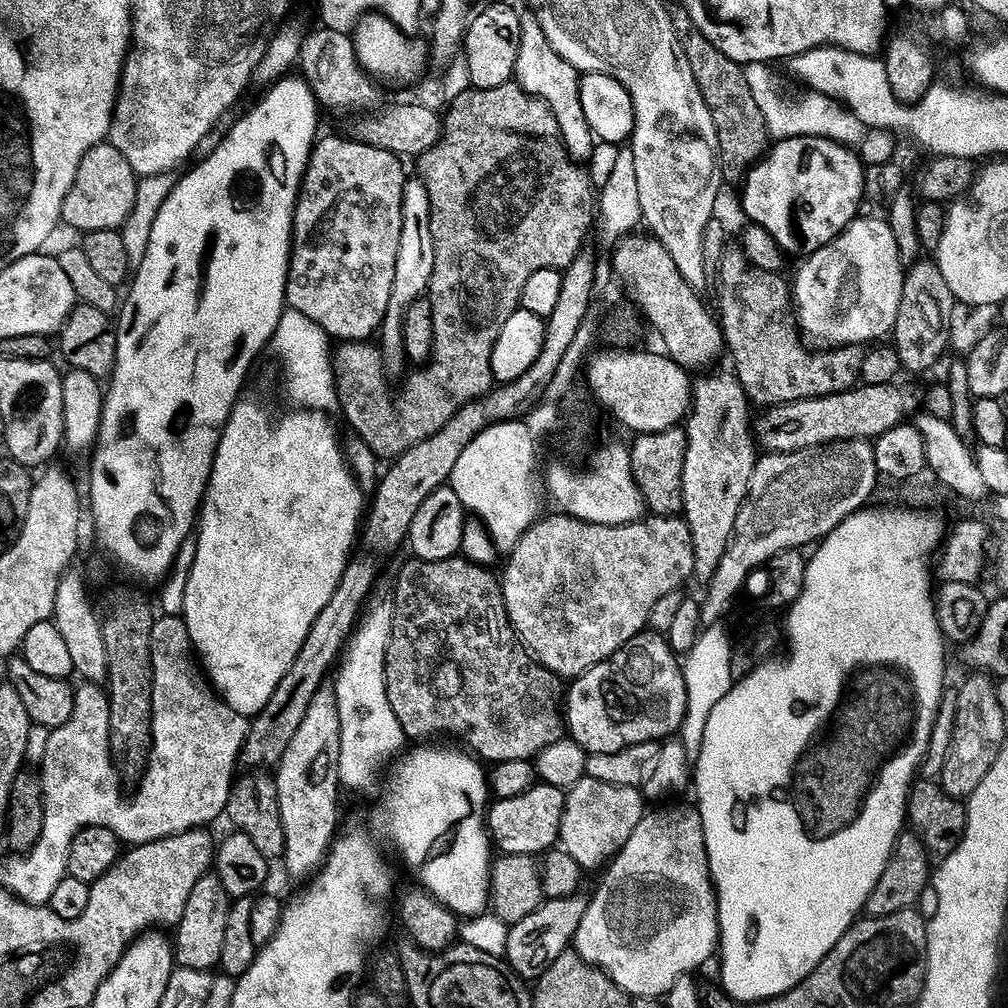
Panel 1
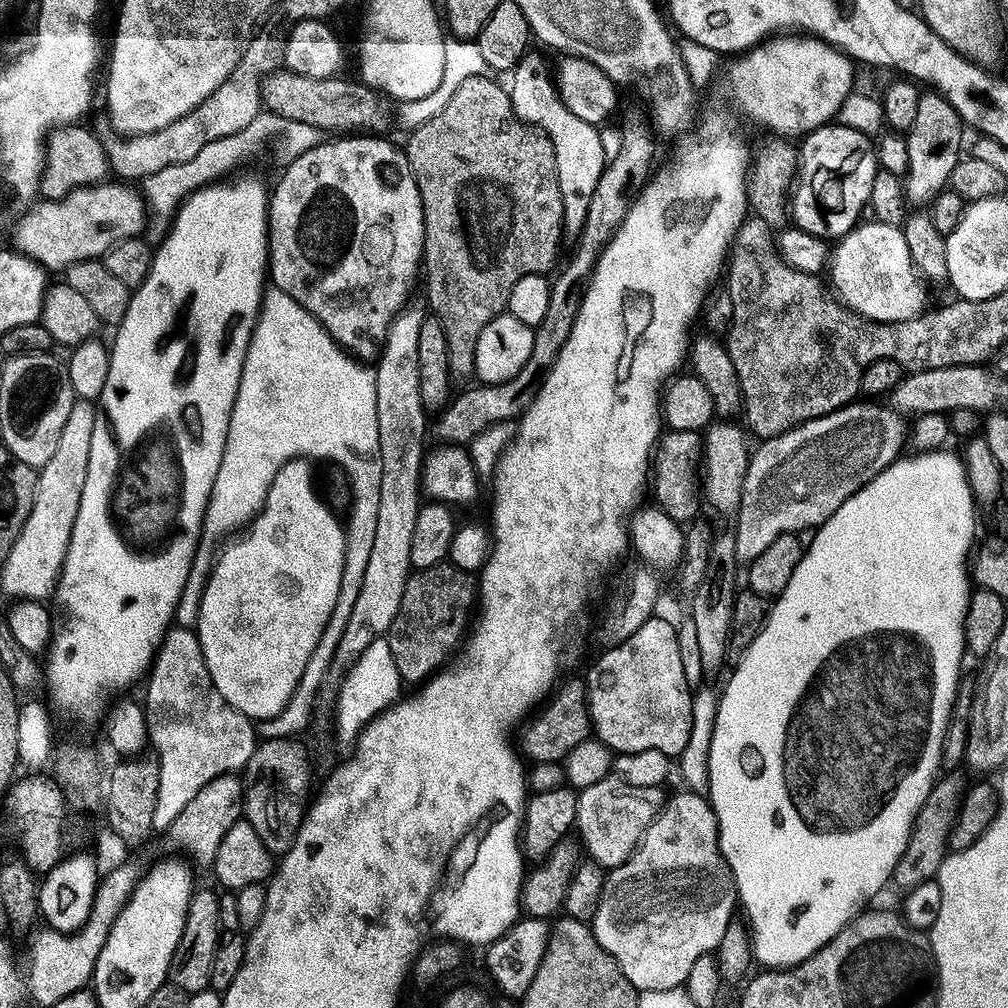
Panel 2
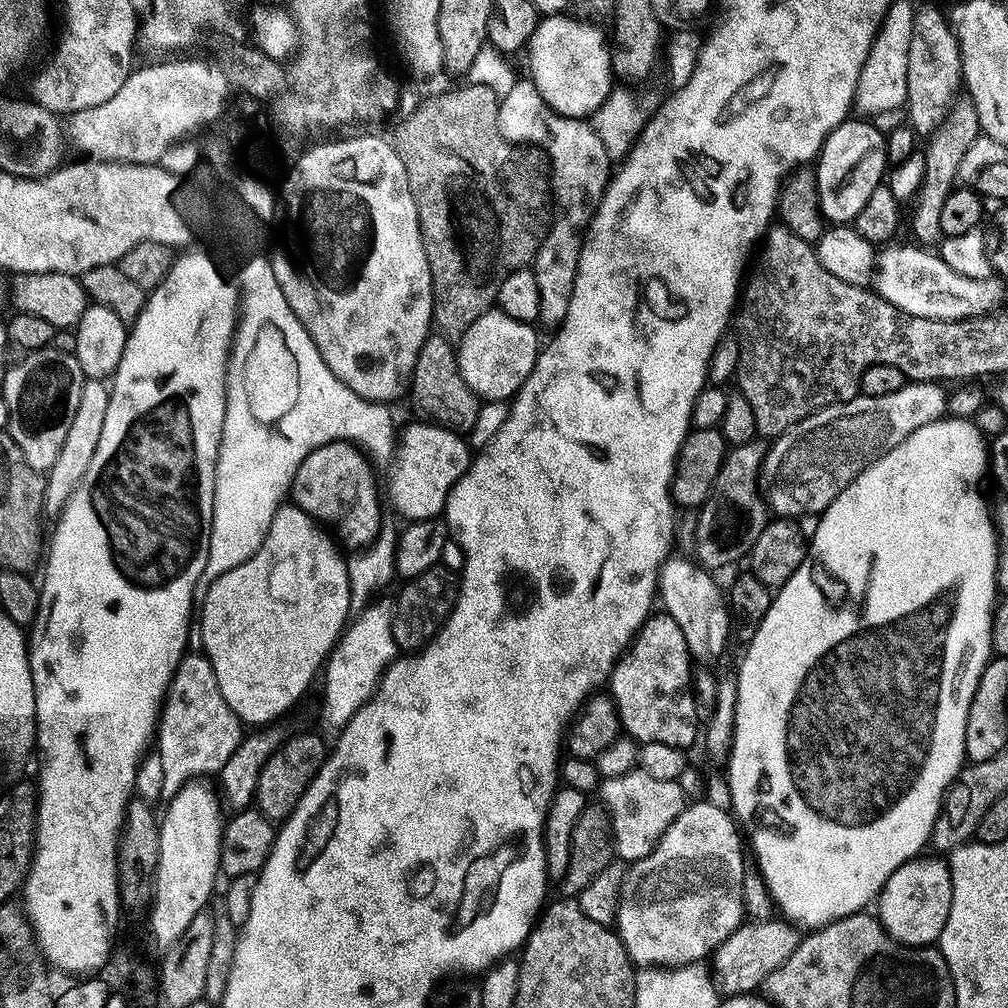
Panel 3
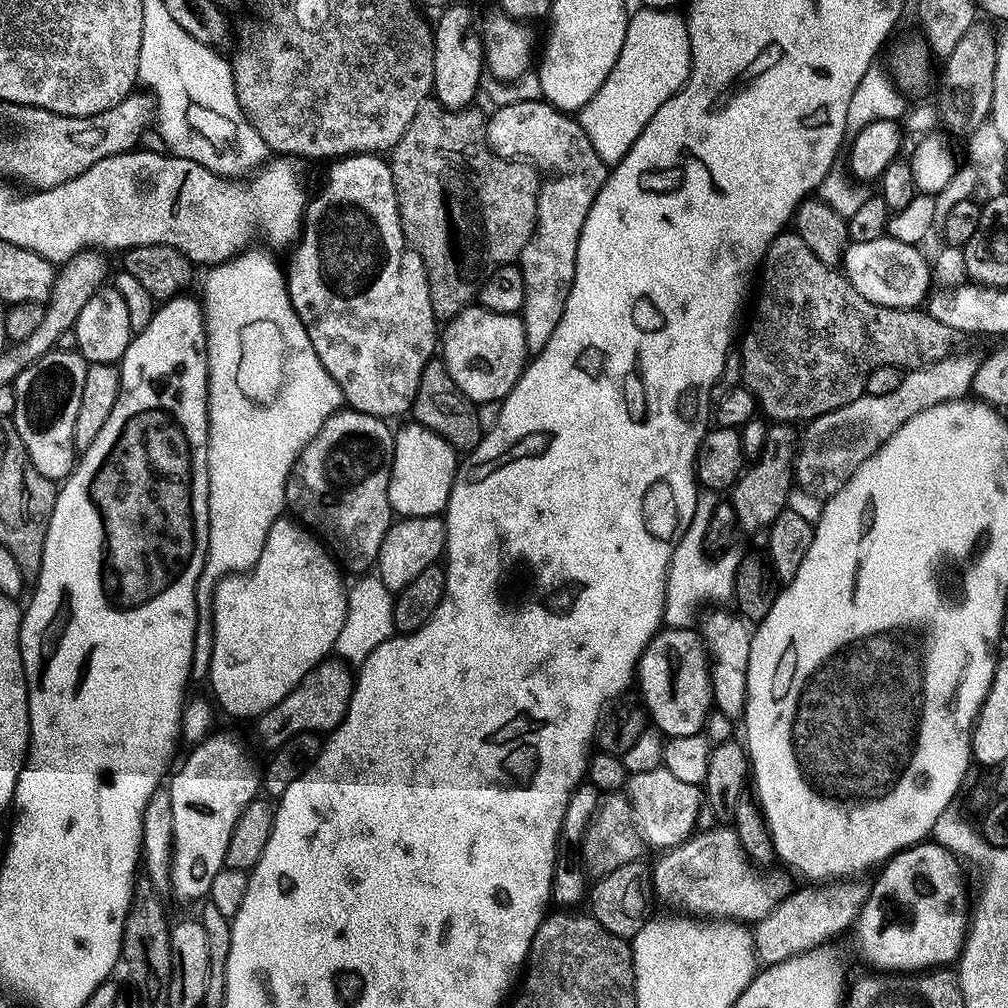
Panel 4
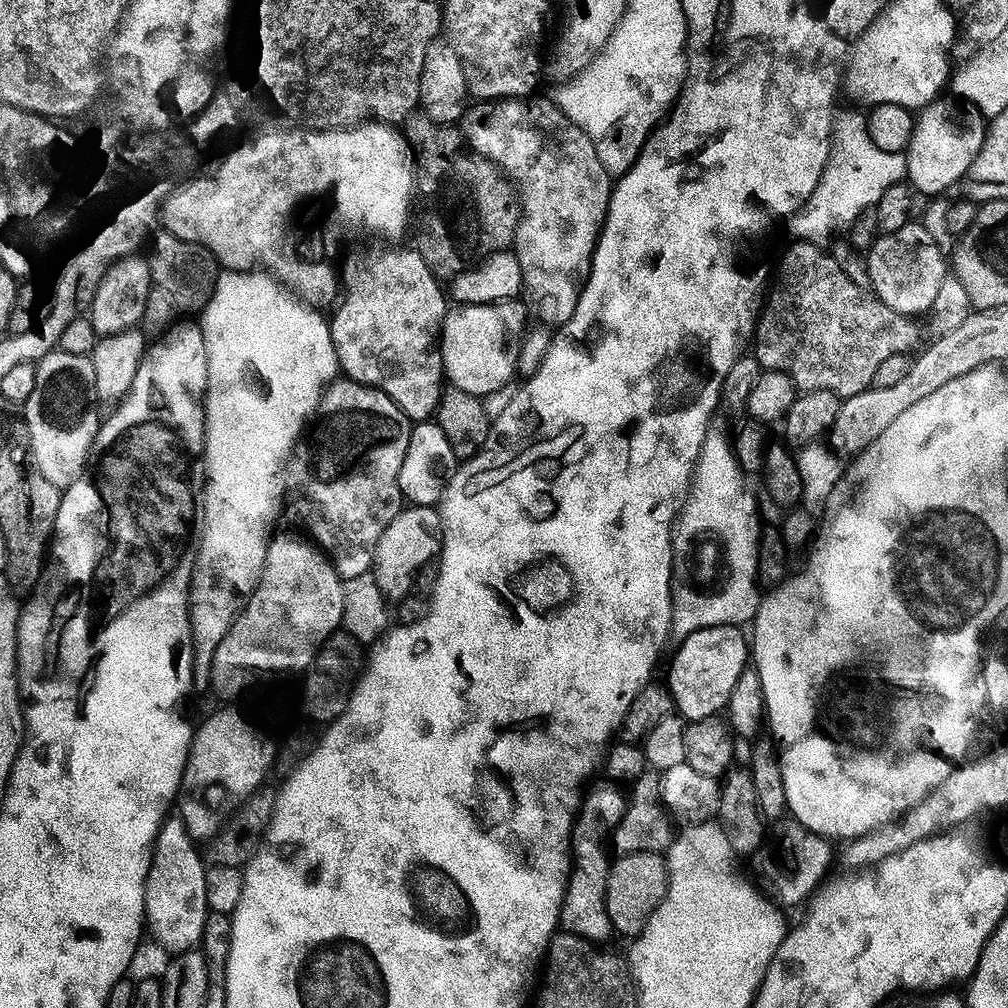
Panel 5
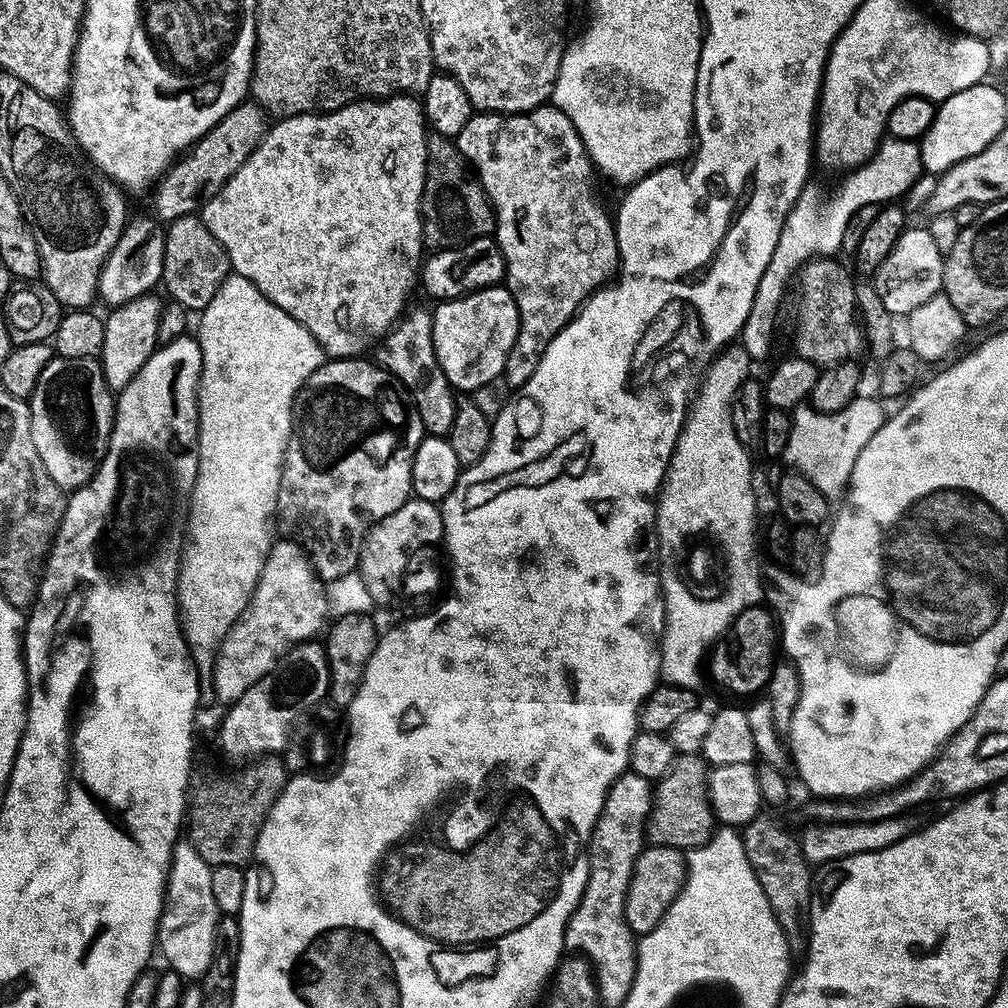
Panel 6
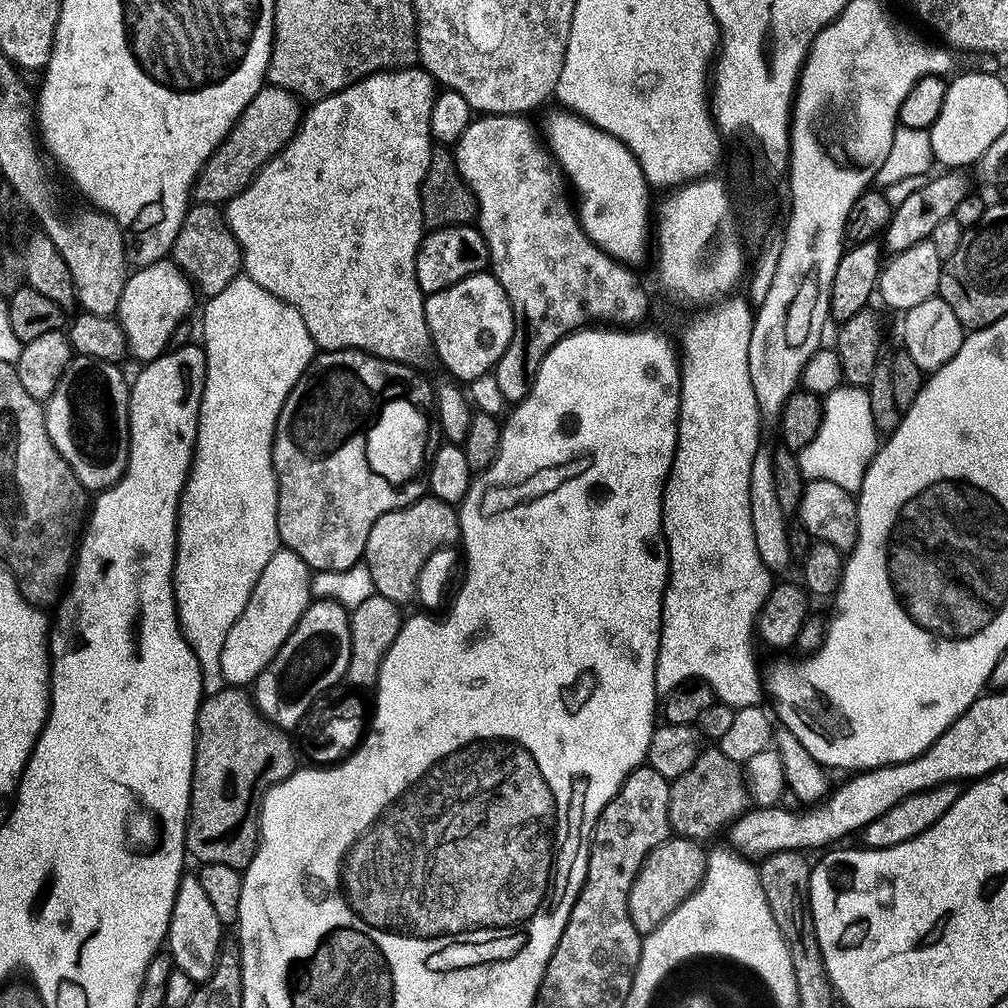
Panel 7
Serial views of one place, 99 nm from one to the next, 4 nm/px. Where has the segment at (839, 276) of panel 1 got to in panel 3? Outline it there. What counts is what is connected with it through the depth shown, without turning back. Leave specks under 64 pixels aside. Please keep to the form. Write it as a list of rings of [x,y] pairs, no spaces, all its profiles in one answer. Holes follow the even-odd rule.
[[[892,242],[887,246],[879,249],[878,255],[875,257],[874,267],[874,280],[876,278],[876,285],[874,285],[874,291],[876,295],[880,296],[886,302],[893,304],[898,310],[902,310],[906,314],[914,314],[918,318],[934,318],[935,320],[965,320],[971,316],[984,316],[988,312],[995,312],[997,308],[1001,307],[1002,300],[1000,295],[1003,294],[1004,288],[999,284],[1001,281],[996,278],[985,278],[979,280],[978,278],[970,278],[969,276],[963,276],[958,274],[954,270],[950,270],[950,266],[946,266],[946,262],[935,251],[929,250],[927,247],[917,246],[915,243],[900,244],[901,242]]]

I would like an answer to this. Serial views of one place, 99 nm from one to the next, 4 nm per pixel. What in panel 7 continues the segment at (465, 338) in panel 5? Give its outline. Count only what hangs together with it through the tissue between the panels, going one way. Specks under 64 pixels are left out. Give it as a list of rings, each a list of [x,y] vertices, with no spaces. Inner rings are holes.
[[[485,270],[446,290],[427,293],[424,313],[432,335],[434,356],[444,363],[449,377],[469,382],[491,373],[502,358],[514,334],[514,314],[506,290],[496,281],[491,271]]]

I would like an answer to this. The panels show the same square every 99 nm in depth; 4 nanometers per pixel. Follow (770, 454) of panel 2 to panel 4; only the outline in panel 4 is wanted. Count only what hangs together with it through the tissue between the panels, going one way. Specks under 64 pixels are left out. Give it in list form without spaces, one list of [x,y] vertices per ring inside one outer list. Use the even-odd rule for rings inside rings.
[[[958,352],[949,354],[946,358],[942,358],[933,364],[927,364],[925,368],[905,371],[898,390],[893,390],[890,394],[878,394],[877,396],[865,394],[838,410],[817,416],[807,425],[808,433],[805,436],[803,433],[798,444],[794,465],[795,483],[805,492],[815,493],[820,498],[833,496],[857,472],[862,466],[862,462],[870,459],[906,421],[914,418],[914,414],[951,400],[965,399],[972,392],[972,383],[974,382],[975,372],[980,366],[980,360],[977,357],[972,357],[968,352]]]

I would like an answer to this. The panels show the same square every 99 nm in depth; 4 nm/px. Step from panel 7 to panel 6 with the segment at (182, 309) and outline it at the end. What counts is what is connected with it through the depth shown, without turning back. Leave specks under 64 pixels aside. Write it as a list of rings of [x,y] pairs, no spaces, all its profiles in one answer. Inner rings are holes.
[[[156,294],[134,298],[125,304],[117,304],[104,320],[105,337],[99,359],[104,365],[104,377],[113,390],[123,390],[132,383],[141,370],[149,363],[152,351],[158,348],[158,322],[162,300]]]

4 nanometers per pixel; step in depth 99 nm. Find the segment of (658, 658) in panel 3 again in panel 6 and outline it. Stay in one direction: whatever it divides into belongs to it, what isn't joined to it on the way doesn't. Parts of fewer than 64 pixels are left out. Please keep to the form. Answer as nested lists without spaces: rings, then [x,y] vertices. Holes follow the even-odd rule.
[[[762,604],[748,607],[736,616],[728,634],[730,652],[722,648],[716,654],[714,652],[709,661],[708,671],[715,682],[734,694],[755,695],[754,692],[767,687],[772,676],[780,644],[779,625],[775,613],[764,607]]]

